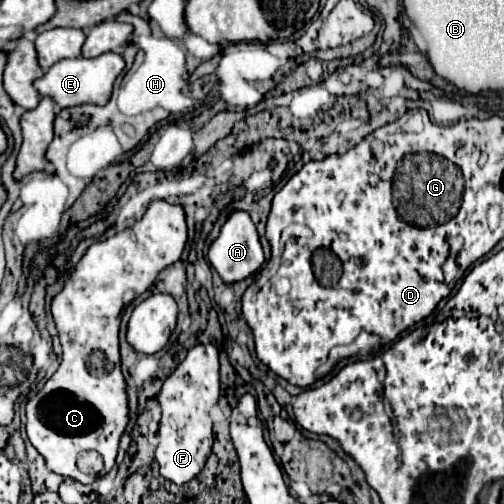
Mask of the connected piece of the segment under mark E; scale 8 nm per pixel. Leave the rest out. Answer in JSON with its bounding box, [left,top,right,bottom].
[34,53,124,109]

